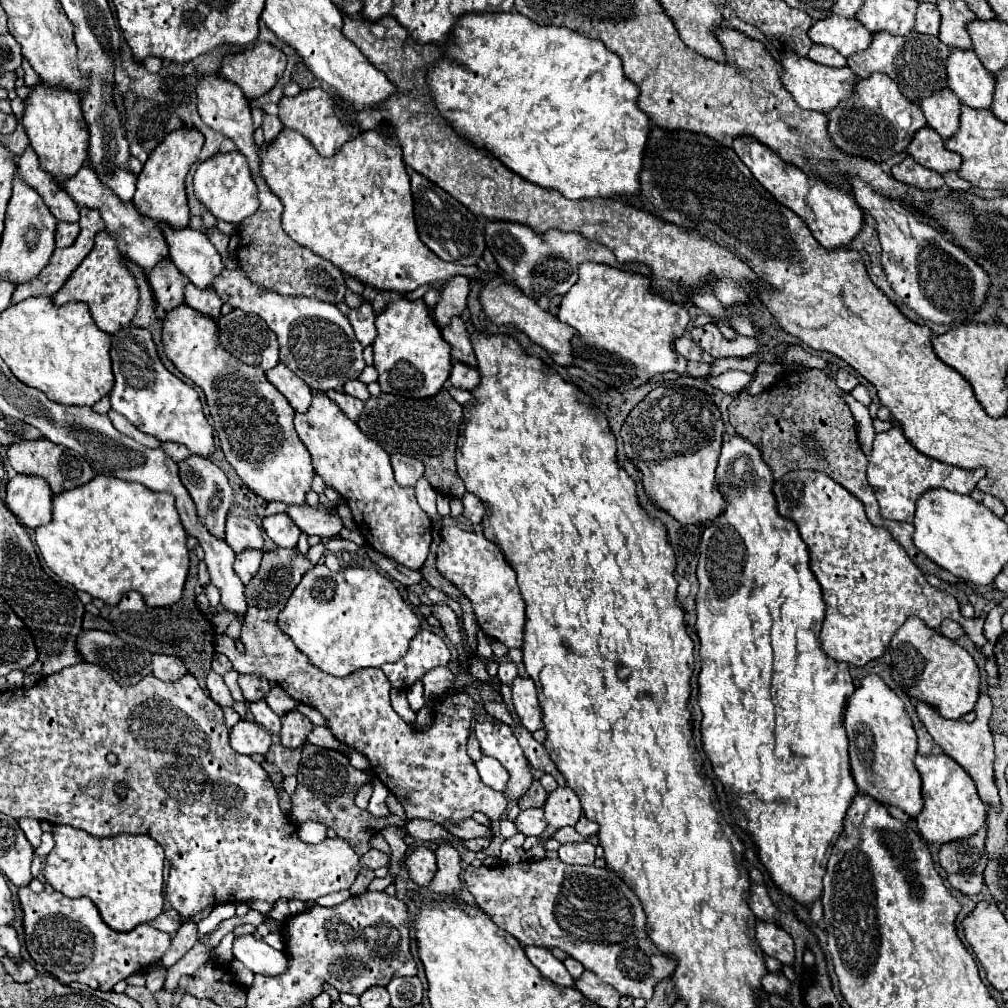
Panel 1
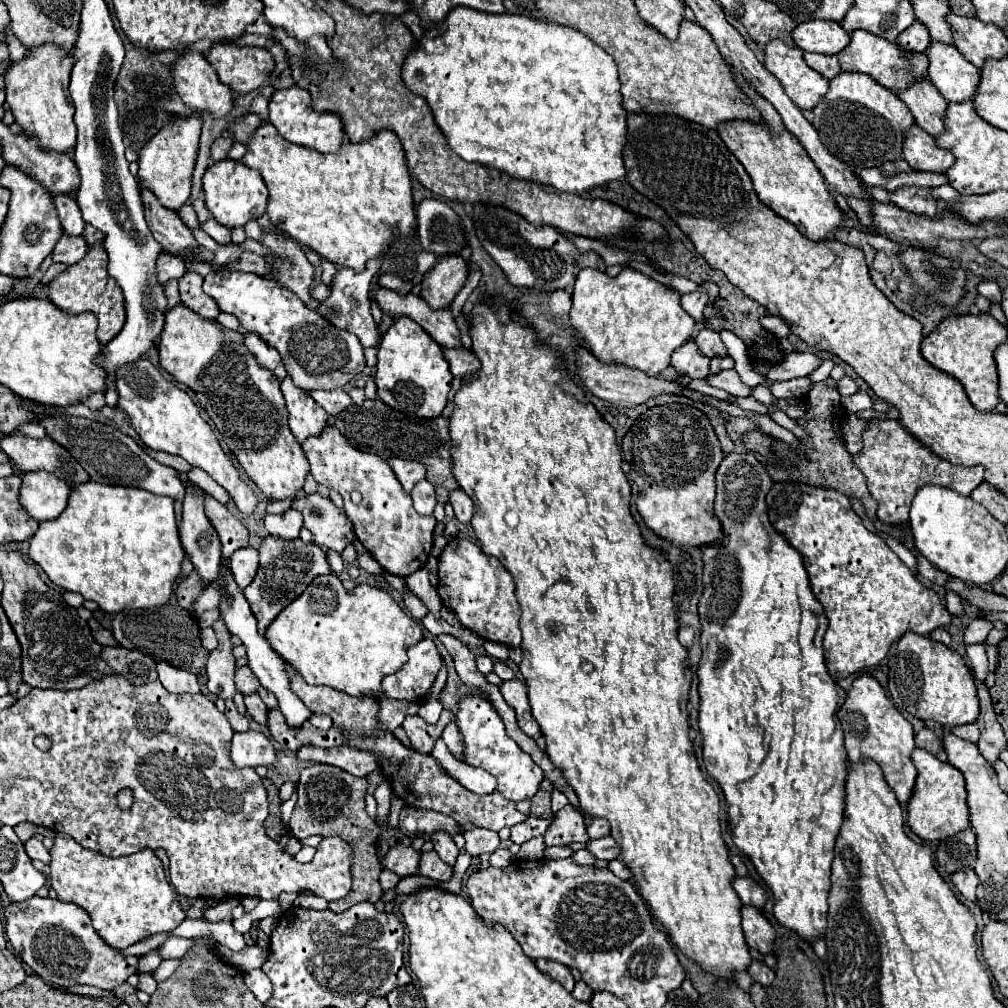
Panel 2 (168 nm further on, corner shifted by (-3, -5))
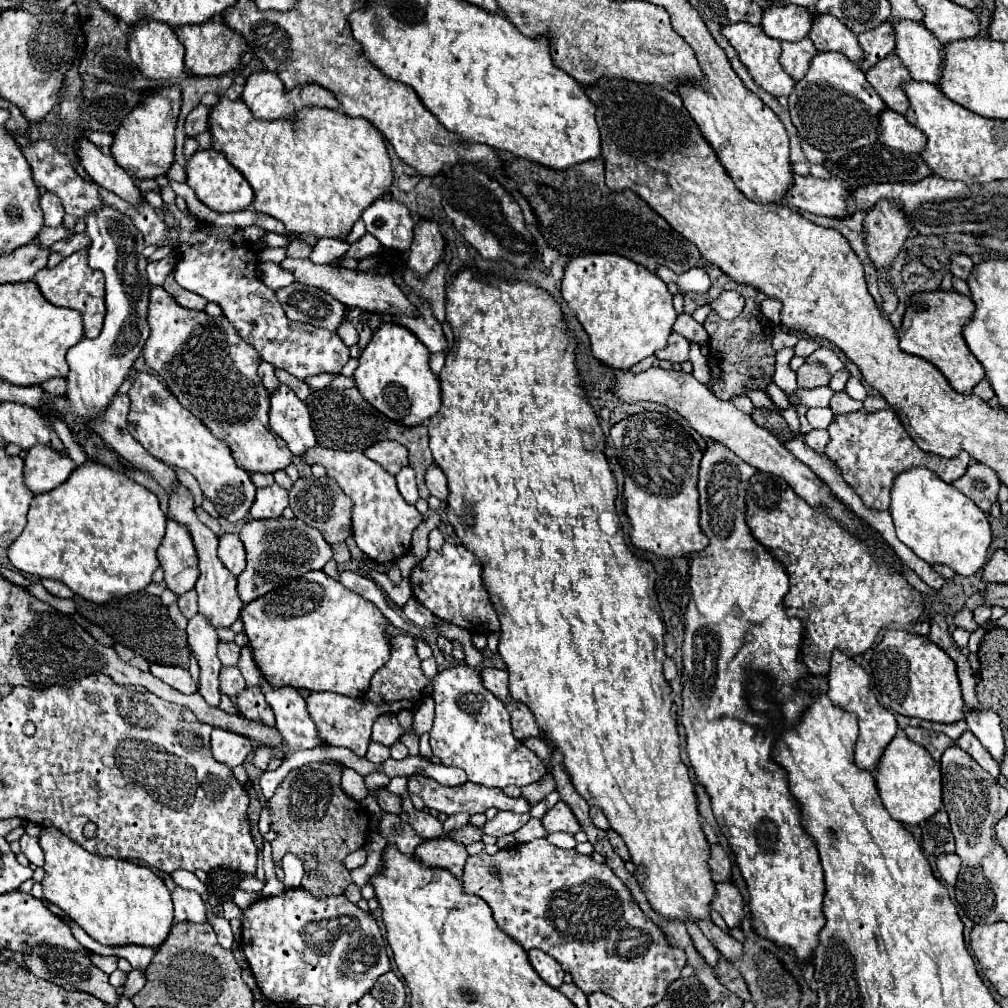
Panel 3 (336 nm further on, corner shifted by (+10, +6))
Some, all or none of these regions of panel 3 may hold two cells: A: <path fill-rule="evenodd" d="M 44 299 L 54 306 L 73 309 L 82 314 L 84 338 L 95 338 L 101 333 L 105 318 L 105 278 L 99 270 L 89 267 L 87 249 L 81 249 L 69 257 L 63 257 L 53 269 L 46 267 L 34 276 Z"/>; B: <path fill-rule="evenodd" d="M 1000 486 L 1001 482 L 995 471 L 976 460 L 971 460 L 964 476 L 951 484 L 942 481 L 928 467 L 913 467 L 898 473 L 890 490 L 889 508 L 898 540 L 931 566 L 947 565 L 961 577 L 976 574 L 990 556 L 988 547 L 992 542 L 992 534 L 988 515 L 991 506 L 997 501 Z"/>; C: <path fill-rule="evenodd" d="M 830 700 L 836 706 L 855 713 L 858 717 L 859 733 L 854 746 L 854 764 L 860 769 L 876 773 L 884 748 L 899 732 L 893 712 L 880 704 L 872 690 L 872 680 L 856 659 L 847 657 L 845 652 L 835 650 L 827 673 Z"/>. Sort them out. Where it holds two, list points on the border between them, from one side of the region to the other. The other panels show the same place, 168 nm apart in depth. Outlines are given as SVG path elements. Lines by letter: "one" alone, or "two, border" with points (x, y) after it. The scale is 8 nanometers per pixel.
A: one
B: two, border (951, 484), (970, 499), (988, 514)
C: one

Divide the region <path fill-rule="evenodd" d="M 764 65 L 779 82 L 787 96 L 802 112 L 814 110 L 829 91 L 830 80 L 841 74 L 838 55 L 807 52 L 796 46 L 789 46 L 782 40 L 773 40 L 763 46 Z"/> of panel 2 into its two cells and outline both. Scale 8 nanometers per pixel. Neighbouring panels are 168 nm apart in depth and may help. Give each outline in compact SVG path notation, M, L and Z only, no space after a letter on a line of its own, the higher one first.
M773 40L763 46L764 65L779 82L787 96L797 105L802 112L814 110L814 108L825 98L826 92L829 91L829 79L818 74L804 60L802 50L796 46L789 46L782 40Z
M804 51L803 57L805 62L816 70L825 79L831 80L842 72L841 65L839 65L838 55L820 54L815 52Z

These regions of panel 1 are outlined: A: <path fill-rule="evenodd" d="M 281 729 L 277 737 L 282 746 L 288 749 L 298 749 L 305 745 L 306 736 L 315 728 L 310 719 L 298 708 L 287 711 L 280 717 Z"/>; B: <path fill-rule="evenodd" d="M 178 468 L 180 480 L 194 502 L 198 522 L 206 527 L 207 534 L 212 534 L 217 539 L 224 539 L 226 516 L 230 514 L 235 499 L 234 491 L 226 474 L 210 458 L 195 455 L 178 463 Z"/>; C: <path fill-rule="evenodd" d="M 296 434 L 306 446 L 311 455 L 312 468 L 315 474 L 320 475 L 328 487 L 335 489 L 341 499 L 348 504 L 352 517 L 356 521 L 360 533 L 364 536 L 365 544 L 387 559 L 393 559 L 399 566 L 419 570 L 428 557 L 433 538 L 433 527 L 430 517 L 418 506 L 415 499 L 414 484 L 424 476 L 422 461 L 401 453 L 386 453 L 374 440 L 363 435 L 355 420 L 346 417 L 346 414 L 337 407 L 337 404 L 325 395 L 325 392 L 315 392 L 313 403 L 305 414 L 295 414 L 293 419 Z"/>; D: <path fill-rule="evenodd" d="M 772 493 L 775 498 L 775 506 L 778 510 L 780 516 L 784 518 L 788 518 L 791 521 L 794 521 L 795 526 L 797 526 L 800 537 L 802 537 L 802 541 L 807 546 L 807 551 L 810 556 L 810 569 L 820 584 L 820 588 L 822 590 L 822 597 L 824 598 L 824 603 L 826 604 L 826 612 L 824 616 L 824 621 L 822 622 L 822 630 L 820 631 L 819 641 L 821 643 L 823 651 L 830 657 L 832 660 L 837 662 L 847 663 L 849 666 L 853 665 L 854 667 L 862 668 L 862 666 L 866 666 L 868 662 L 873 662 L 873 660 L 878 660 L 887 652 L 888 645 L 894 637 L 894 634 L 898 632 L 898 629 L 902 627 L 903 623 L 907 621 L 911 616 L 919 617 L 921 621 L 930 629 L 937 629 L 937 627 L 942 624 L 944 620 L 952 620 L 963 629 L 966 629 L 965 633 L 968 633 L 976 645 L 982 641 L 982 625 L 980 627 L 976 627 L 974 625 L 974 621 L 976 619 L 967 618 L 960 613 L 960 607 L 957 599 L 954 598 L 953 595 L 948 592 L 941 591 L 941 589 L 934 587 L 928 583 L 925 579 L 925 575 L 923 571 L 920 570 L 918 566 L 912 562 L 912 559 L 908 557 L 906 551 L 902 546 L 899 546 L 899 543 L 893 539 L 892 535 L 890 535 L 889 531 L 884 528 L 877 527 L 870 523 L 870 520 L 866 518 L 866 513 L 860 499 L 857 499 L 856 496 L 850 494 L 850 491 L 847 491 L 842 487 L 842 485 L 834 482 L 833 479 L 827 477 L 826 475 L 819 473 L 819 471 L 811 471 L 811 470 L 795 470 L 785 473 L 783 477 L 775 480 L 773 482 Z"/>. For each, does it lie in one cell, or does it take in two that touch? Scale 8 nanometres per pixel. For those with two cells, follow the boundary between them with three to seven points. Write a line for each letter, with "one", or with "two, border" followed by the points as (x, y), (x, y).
A: one
B: one
C: two, border (390, 454), (389, 463), (394, 479), (403, 487), (412, 488)
D: one

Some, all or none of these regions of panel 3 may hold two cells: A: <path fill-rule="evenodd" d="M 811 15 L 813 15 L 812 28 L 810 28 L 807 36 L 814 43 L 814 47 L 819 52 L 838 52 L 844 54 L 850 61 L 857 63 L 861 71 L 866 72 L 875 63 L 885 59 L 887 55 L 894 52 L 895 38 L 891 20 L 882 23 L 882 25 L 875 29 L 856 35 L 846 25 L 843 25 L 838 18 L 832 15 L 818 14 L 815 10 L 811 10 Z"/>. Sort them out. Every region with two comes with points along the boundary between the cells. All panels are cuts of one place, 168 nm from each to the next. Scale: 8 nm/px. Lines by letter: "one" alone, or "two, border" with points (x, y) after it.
A: two, border (857, 35), (856, 38), (862, 54), (858, 64)

